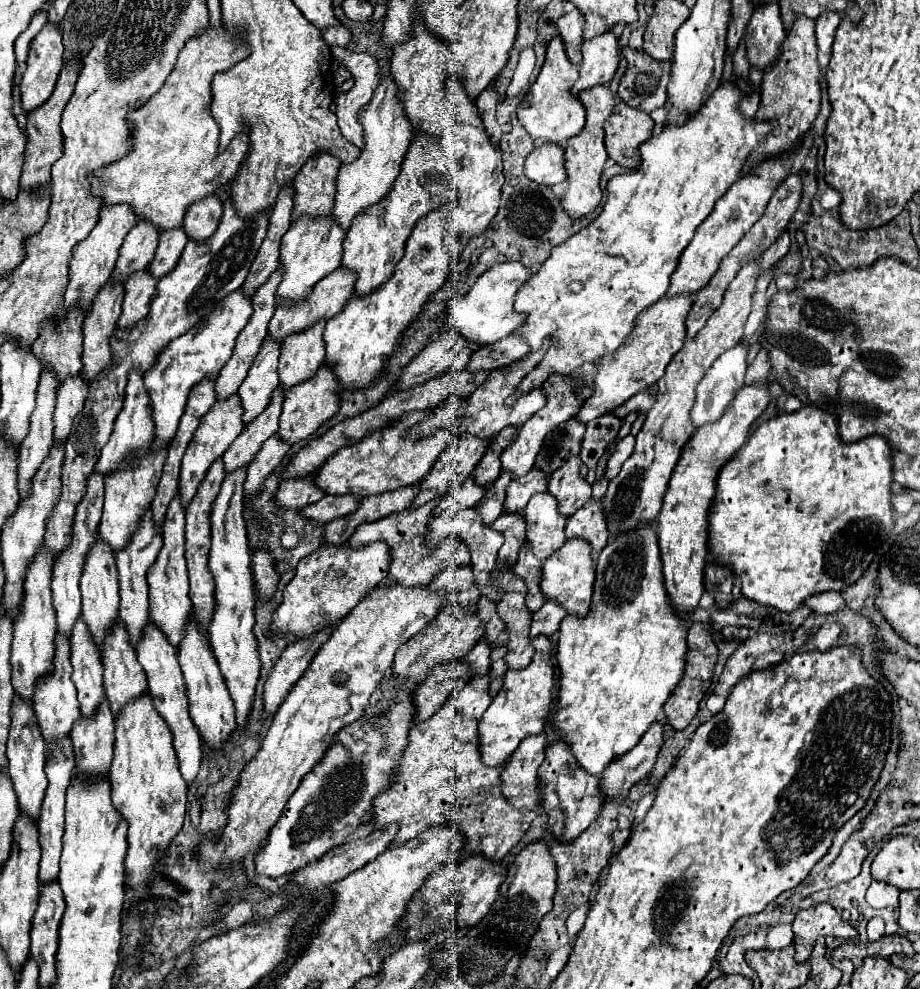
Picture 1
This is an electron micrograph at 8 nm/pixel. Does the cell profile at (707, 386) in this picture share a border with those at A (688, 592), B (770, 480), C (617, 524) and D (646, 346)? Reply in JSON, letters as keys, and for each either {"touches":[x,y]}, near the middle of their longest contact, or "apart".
{"A":{"touches":[724,408]},"B":"apart","C":{"touches":[700,382]},"D":"apart"}

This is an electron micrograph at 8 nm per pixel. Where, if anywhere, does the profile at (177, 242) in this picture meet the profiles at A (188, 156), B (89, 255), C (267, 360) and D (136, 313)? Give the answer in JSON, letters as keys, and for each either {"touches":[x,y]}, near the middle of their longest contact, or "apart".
{"A":{"touches":[170,228]},"B":"apart","C":"apart","D":{"touches":[152,274]}}

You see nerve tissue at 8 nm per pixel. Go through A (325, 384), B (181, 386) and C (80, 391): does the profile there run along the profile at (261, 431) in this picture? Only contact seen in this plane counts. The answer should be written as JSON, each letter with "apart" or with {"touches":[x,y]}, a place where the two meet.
{"A":{"touches":[280,414]},"B":"apart","C":"apart"}

